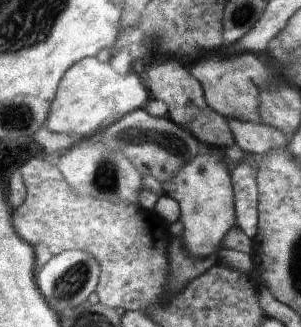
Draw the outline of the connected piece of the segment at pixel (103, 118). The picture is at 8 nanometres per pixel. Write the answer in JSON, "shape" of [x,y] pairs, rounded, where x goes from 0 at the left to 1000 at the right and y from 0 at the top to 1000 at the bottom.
{"shape":[[[289,174],[269,187],[269,196],[256,196],[223,220],[223,245],[209,251],[209,269],[196,272],[193,300],[179,306],[156,382],[189,404],[256,401],[282,419],[289,410],[296,419],[302,410],[329,416],[322,398],[342,379],[382,373],[442,339],[482,330],[498,300],[495,275],[475,263],[468,239],[445,214],[422,232],[402,232],[369,187],[349,190],[322,174]]]}

